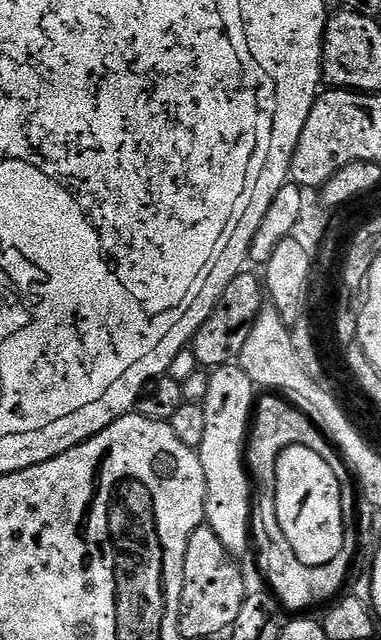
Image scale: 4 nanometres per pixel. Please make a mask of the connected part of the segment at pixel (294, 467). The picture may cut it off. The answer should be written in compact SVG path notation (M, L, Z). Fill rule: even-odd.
M294 445L288 447L278 457L276 466L276 504L278 505L278 525L282 525L282 533L286 541L290 541L290 549L294 549L294 557L302 561L302 565L326 565L342 551L344 540L344 522L342 521L342 484L337 468L329 460L323 459L314 449Z

